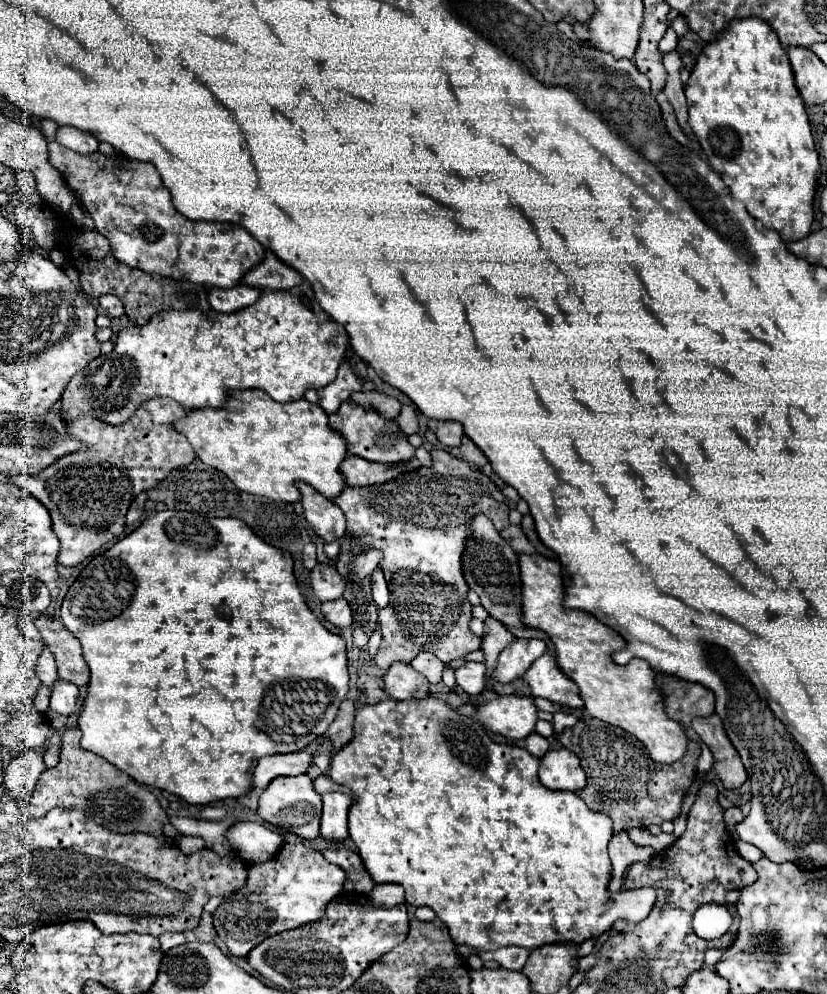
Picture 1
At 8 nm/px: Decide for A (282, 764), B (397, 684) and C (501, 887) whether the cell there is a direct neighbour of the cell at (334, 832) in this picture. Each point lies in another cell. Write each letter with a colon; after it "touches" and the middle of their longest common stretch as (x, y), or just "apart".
A: apart
B: apart
C: touches (347, 818)

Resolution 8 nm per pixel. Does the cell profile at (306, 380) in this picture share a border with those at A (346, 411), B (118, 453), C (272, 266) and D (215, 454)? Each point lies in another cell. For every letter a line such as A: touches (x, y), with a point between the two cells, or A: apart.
A: apart
B: touches (132, 414)
C: touches (282, 290)
D: touches (246, 389)

